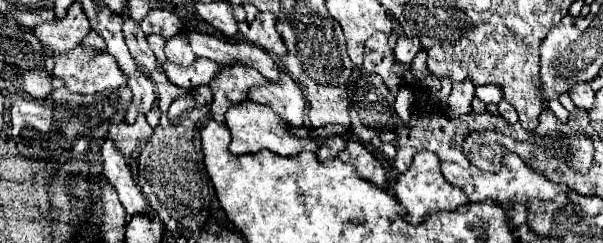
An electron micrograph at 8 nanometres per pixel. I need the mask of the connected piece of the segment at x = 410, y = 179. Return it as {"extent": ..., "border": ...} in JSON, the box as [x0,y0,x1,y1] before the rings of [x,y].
{"extent":[394,150,468,224],"border":[[[422,150],[414,156],[412,166],[404,174],[400,174],[396,184],[394,184],[396,198],[408,210],[408,220],[412,224],[422,222],[422,216],[428,214],[428,212],[456,210],[458,206],[468,204],[468,196],[464,194],[464,190],[460,190],[458,186],[452,186],[450,182],[446,182],[440,166],[442,166],[442,162],[440,162],[438,154],[432,154],[430,150]]]}

